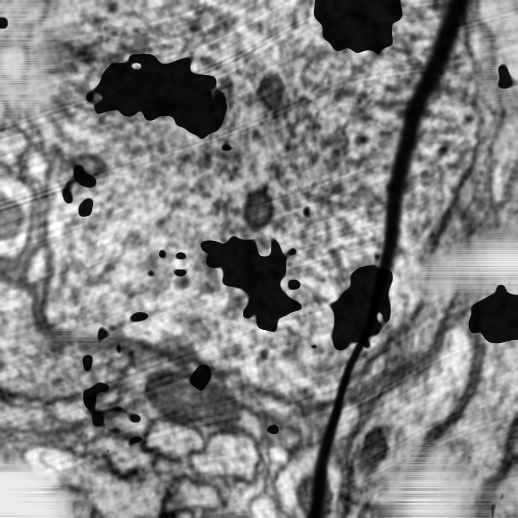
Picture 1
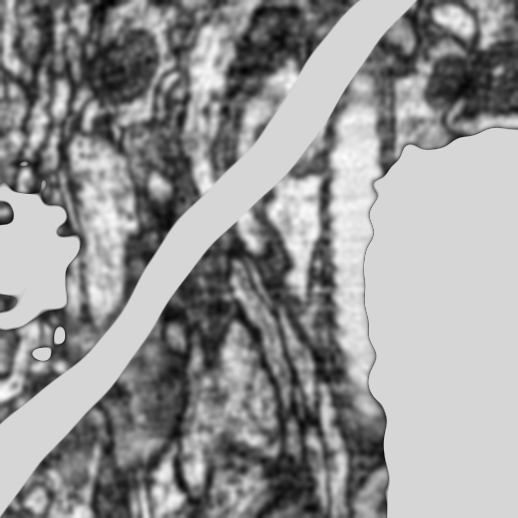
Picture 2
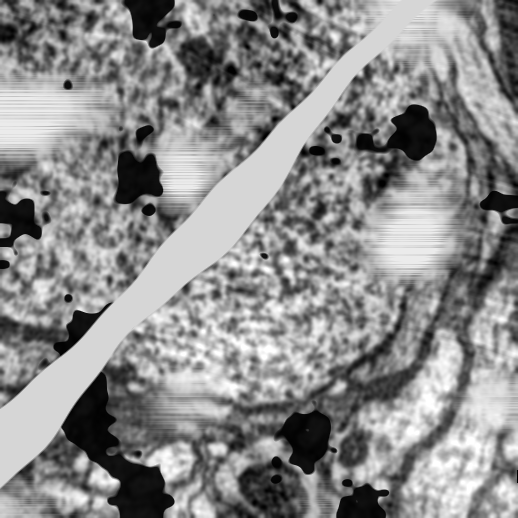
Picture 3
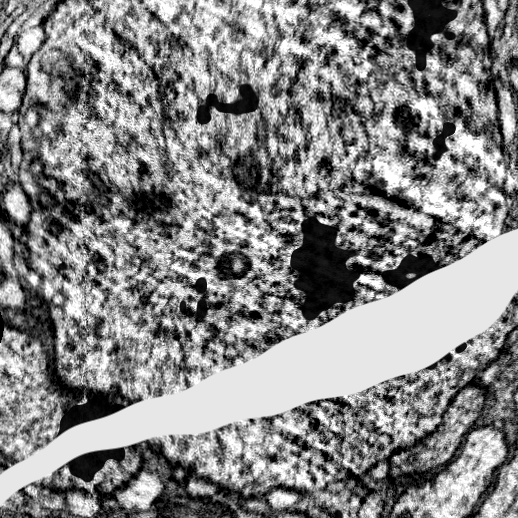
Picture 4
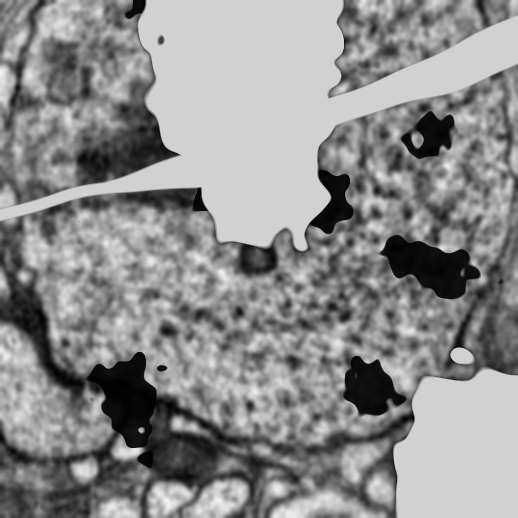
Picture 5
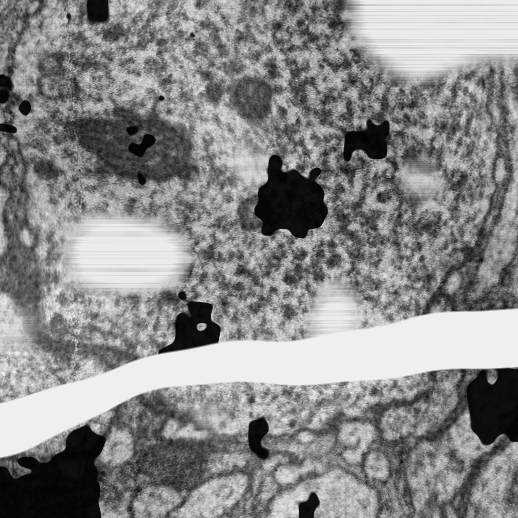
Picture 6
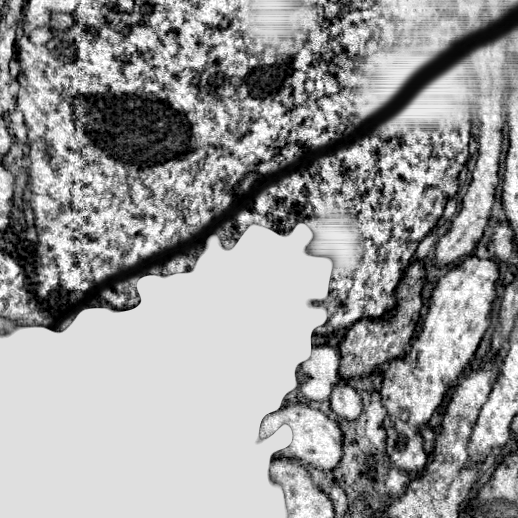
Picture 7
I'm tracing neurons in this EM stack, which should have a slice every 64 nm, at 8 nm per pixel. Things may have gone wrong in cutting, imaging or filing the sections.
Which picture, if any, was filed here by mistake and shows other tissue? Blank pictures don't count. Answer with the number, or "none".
2

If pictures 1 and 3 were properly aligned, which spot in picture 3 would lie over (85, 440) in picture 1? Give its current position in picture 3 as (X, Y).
(31, 484)

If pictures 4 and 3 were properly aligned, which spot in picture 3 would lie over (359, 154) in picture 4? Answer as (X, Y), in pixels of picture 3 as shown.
(311, 76)

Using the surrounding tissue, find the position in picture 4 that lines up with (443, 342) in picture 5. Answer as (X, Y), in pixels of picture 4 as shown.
(438, 398)

